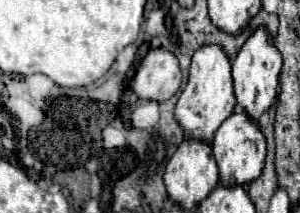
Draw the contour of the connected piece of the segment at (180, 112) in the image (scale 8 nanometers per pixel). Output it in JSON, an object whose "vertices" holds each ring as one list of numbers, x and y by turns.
{"vertices":[[211,44,195,52,191,62,191,72,187,86,183,88,177,104,175,104,175,120,183,128,185,140,201,140,211,142,217,128,227,120,235,110,235,96,233,96,233,78,231,78,231,62,225,52]]}

